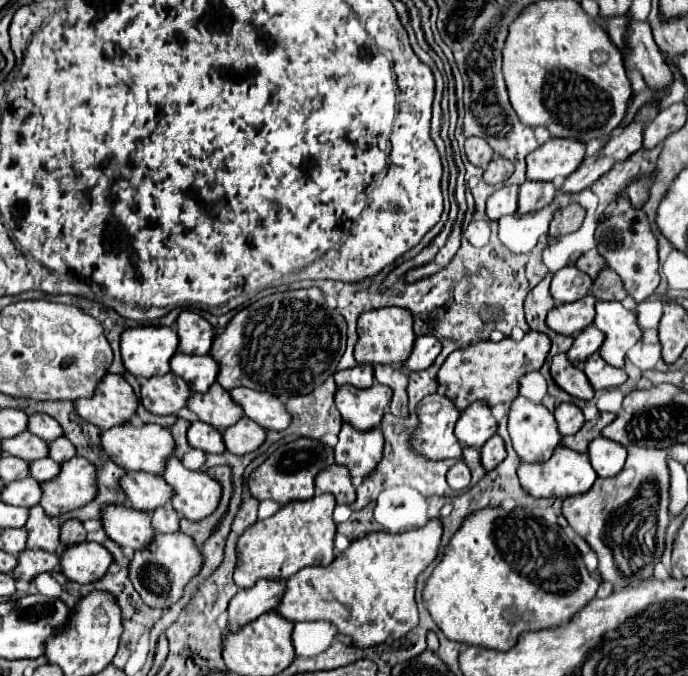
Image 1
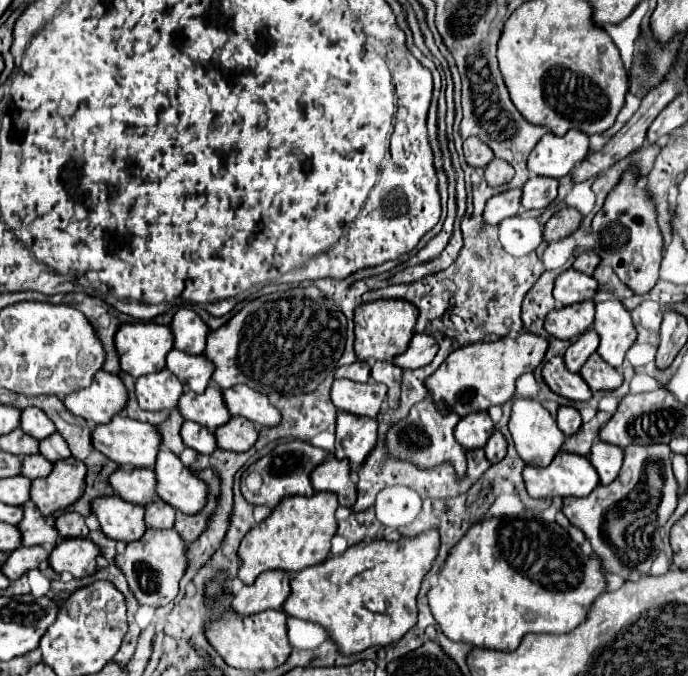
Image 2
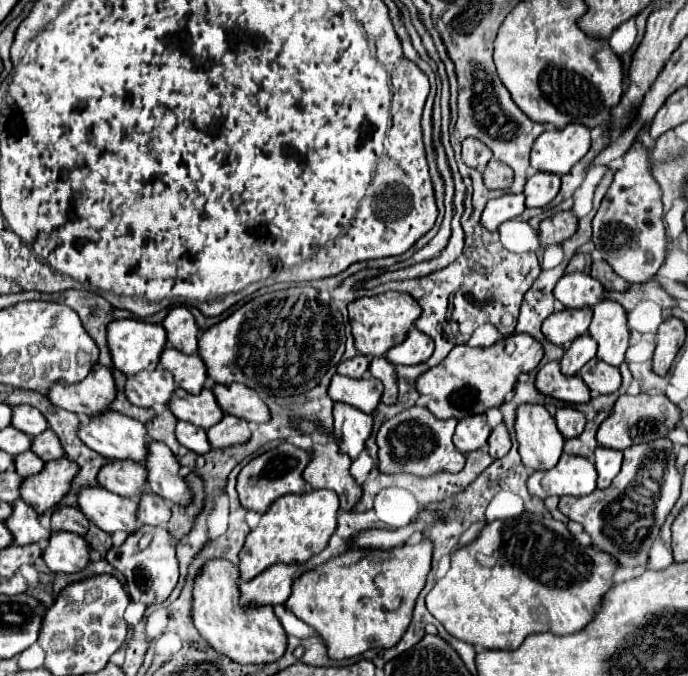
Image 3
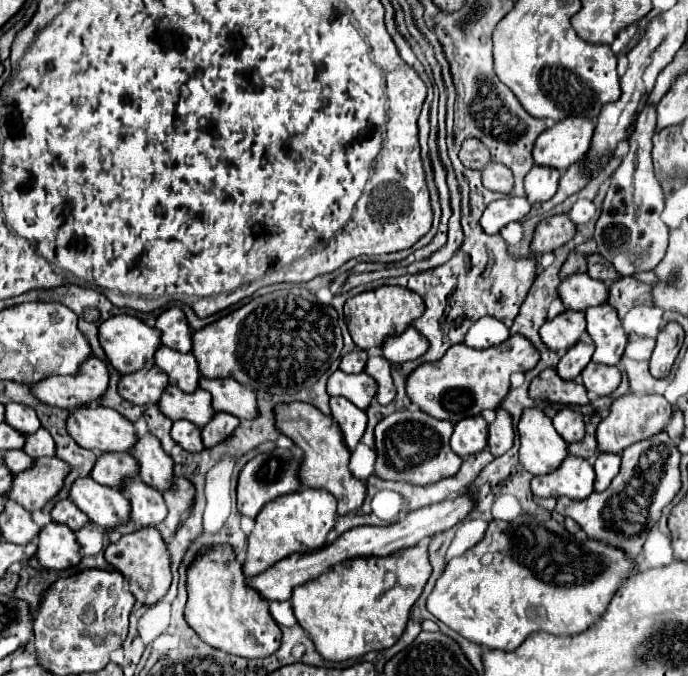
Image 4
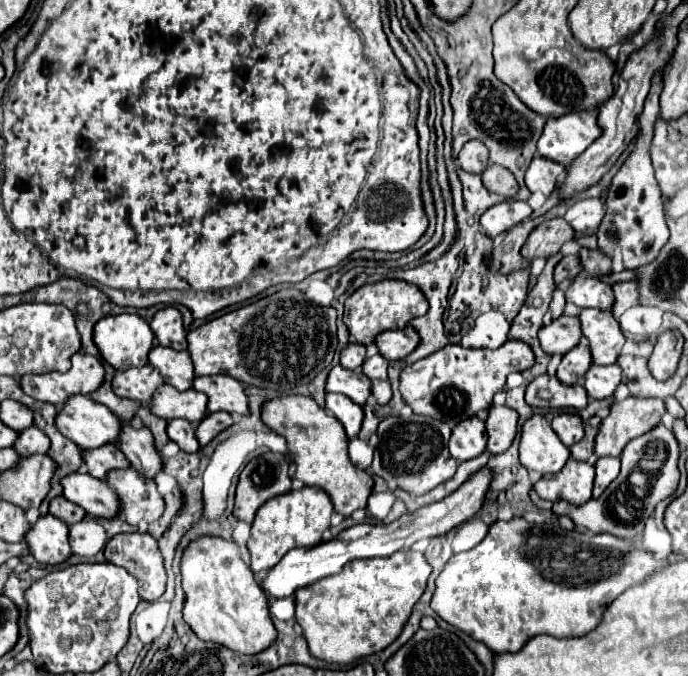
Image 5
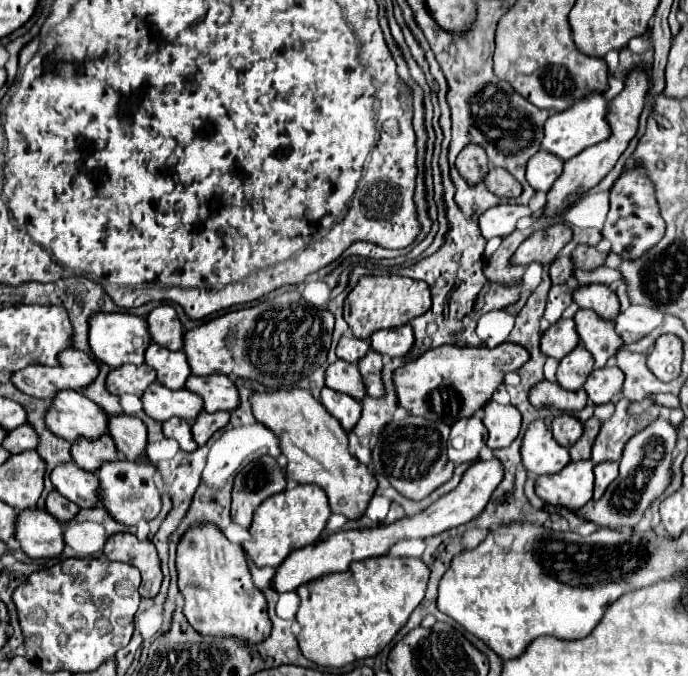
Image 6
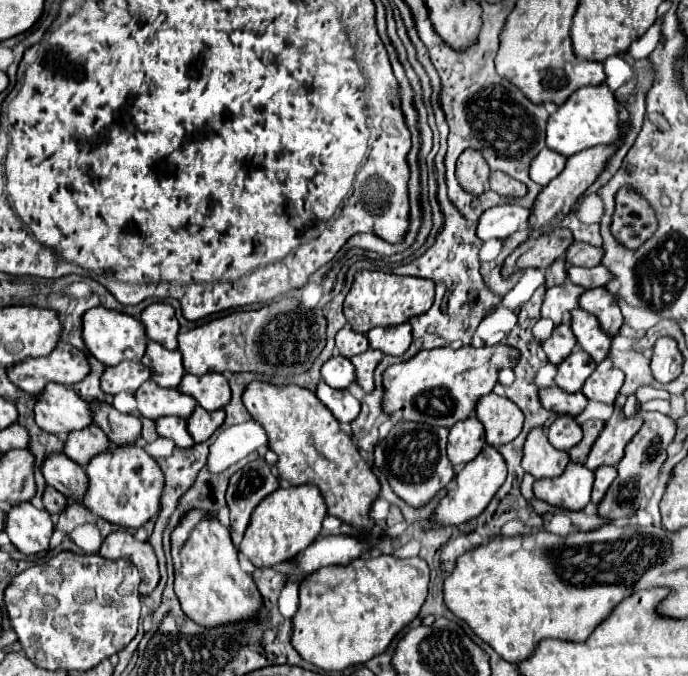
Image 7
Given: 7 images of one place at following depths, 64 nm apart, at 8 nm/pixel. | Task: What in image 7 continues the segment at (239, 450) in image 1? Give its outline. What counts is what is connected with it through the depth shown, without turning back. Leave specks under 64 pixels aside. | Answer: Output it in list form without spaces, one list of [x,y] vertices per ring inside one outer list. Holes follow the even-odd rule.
[[[200,406],[194,410],[194,414],[188,418],[188,432],[192,434],[192,438],[200,444],[206,442],[214,430],[218,430],[222,426],[226,418],[224,410],[216,410],[216,412],[206,412]]]

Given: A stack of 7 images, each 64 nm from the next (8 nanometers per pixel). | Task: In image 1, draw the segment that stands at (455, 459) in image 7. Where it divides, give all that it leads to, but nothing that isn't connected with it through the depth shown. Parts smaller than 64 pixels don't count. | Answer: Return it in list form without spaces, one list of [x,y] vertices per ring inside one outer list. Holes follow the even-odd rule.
[[[482,402],[470,406],[470,410],[464,410],[456,422],[456,436],[462,446],[474,446],[482,448],[494,434],[496,434],[498,422],[492,416],[488,406],[482,406]]]

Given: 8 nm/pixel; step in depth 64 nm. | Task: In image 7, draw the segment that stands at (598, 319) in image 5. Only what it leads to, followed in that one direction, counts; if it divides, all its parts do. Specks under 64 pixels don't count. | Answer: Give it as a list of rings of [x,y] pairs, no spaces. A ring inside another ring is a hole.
[[[582,308],[572,310],[572,330],[578,338],[578,344],[586,352],[590,352],[596,364],[600,364],[608,356],[612,346],[612,336],[600,328],[600,322],[590,312]]]

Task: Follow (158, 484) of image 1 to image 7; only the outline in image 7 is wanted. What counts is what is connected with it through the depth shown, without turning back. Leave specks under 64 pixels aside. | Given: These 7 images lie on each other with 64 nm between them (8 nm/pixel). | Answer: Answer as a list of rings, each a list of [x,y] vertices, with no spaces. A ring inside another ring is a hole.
[[[98,426],[76,430],[74,434],[68,434],[64,442],[64,454],[80,466],[86,466],[94,454],[102,454],[106,450],[110,450],[110,440]]]

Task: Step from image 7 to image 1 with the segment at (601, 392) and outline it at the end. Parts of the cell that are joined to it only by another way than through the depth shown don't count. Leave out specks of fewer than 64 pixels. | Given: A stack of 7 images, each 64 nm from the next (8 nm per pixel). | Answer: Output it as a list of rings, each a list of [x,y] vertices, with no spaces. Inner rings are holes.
[[[594,352],[586,362],[584,362],[584,372],[592,384],[594,390],[604,390],[604,388],[618,388],[620,384],[626,382],[626,372],[620,368],[610,366],[598,352]]]

